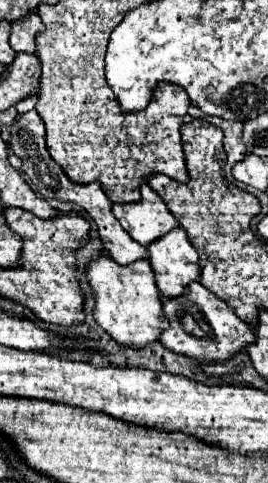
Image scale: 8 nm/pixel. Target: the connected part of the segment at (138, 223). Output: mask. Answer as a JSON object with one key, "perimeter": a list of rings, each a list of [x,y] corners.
{"perimeter":[[[142,182],[142,200],[136,204],[114,204],[114,216],[124,226],[124,230],[142,246],[162,238],[170,230],[178,228],[176,218],[170,214],[162,198]]]}

